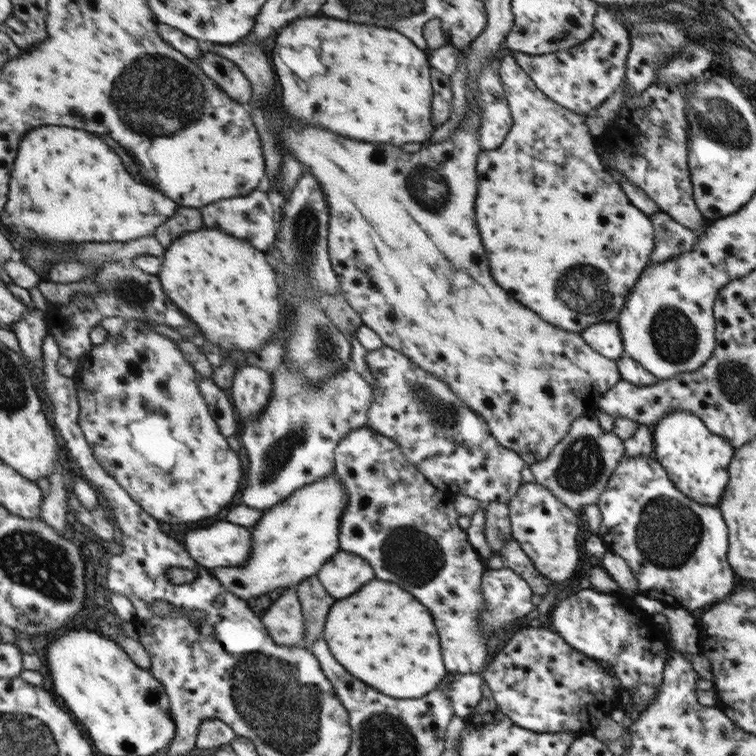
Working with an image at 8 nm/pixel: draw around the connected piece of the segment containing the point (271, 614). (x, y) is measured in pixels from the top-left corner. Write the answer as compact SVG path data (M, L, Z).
M296 587L285 588L282 595L273 603L261 617L262 622L268 627L268 633L273 637L274 642L287 647L304 646L305 626L300 600L296 595Z

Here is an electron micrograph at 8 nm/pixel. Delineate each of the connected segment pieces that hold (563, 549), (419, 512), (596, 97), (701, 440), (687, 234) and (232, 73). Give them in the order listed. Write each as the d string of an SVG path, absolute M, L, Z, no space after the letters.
M536 482L526 483L510 499L507 507L511 520L511 536L519 543L520 548L528 555L534 566L546 578L553 582L568 580L578 566L578 544L576 544L576 526L578 516L574 514L545 485Z
M369 426L357 428L351 430L340 444L336 448L336 464L335 471L339 481L346 487L348 491L348 504L344 509L343 515L340 519L339 528L339 545L340 550L351 552L361 556L364 560L368 560L373 567L373 571L376 573L375 578L378 580L388 580L394 584L401 585L401 587L418 598L420 603L426 606L426 609L430 611L432 615L437 632L440 634L441 641L441 653L445 664L445 669L448 674L460 674L465 675L468 673L478 674L482 672L482 666L486 662L486 656L488 656L488 639L483 632L483 626L481 626L481 614L483 610L486 610L486 601L484 601L481 593L481 583L484 582L482 574L485 574L484 564L480 562L480 556L476 554L476 550L472 548L469 540L466 540L466 533L461 526L458 526L459 520L456 512L444 512L444 506L446 502L450 502L451 498L448 498L446 489L442 492L438 488L432 486L432 482L414 466L413 462L410 462L406 458L405 453L402 452L401 445L396 444L393 440L382 436L380 432L372 430Z
M606 8L598 12L593 20L596 30L584 43L574 45L570 49L551 52L545 55L531 55L512 51L513 57L521 67L529 73L537 85L550 100L557 101L582 116L591 114L624 81L625 62L631 44L629 32L621 23L618 15Z
M675 410L666 415L652 426L652 431L656 444L653 456L664 466L678 490L700 504L718 504L728 484L726 468L734 454L733 445L725 437L710 432L701 417L685 410Z
M658 211L648 214L648 217L653 226L653 249L647 266L666 262L684 251L692 250L700 238L699 232L678 224L665 212Z
M216 51L205 52L198 62L234 100L250 106L254 96L253 84L239 64Z

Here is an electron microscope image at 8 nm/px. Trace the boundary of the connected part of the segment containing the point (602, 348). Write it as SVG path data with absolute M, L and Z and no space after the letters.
M615 321L594 324L593 327L586 328L580 334L590 348L610 360L617 361L625 356L621 329L618 328Z

